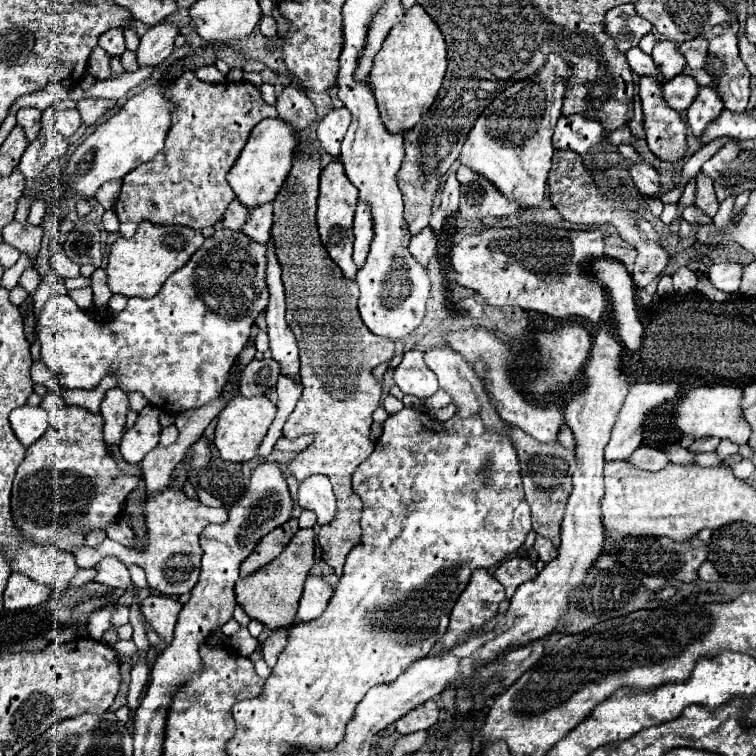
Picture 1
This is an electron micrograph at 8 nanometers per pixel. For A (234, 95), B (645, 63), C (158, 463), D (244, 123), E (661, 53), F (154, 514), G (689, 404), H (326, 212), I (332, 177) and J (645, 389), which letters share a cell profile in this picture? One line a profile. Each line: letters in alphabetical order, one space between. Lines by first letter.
A D
B
C
E
F
G
H I
J

